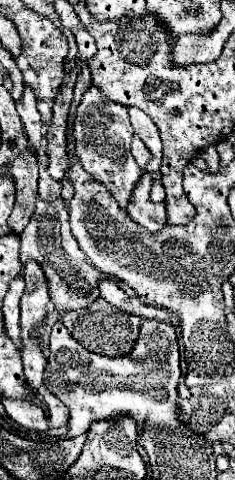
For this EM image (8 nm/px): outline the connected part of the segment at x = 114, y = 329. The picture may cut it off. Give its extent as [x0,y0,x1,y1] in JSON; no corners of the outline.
[61,297,143,355]

